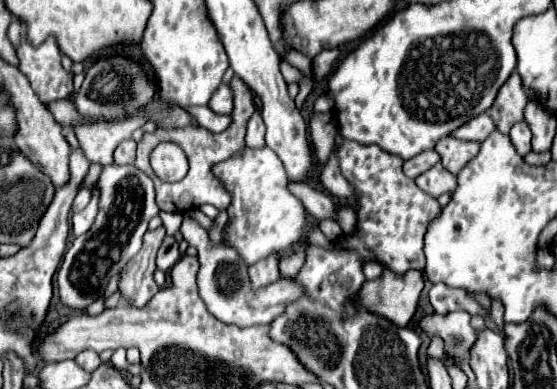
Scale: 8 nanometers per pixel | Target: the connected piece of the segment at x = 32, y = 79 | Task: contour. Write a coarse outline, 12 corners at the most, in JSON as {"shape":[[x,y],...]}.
{"shape":[[53,37],[17,49],[19,69],[43,103],[73,93]]}

